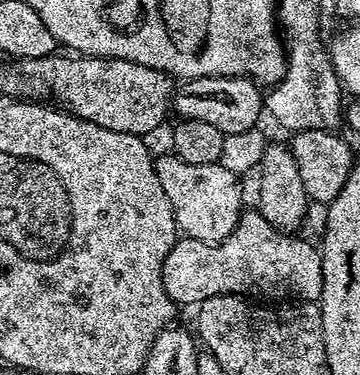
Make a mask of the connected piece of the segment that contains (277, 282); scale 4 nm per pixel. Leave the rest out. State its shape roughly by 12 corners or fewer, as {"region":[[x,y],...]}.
{"region":[[242,212],[163,259],[174,306],[320,302],[318,246]]}

